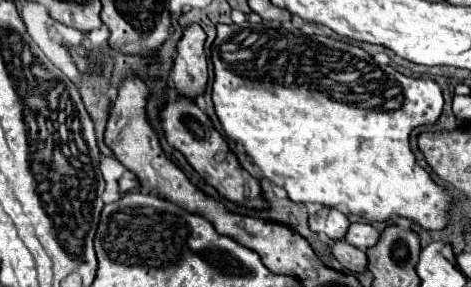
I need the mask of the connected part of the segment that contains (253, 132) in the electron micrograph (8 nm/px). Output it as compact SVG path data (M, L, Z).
M262 21L262 23L242 23L242 25L218 25L216 27L218 35L212 43L212 65L214 65L214 83L212 83L212 101L214 101L214 109L216 115L222 123L222 129L226 133L228 139L238 141L244 147L244 153L248 157L252 157L252 161L258 165L258 169L264 173L264 177L268 181L272 181L274 185L286 189L288 197L296 203L318 203L318 205L328 205L328 207L336 207L344 213L354 213L360 215L368 221L388 221L392 213L408 217L416 223L420 223L424 229L444 229L448 223L448 203L450 197L446 195L446 191L442 187L438 187L430 175L426 171L422 171L422 167L416 163L412 151L410 151L410 143L408 137L412 133L414 127L424 125L424 123L434 123L444 107L444 99L442 99L442 91L440 87L432 81L432 79L412 79L406 77L402 73L398 73L396 77L396 69L390 65L380 65L374 61L374 57L370 57L364 49L360 49L358 45L352 45L350 41L344 39L332 39L332 37L324 37L324 35L304 35L300 29L290 27L290 25L282 25L276 21Z

